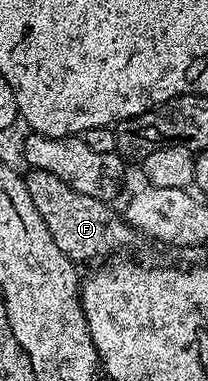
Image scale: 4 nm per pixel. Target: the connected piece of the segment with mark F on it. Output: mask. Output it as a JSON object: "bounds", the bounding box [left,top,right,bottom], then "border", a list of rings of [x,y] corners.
{"bounds":[26,169,133,265],"border":[[[34,169],[26,172],[29,197],[33,201],[33,209],[41,213],[45,221],[45,229],[57,241],[57,249],[65,253],[76,265],[91,263],[102,255],[111,255],[119,251],[133,236],[132,228],[126,218],[115,216],[111,203],[97,201],[97,197],[89,197],[85,193],[77,193],[61,177],[53,177],[53,173],[45,173]]]}

